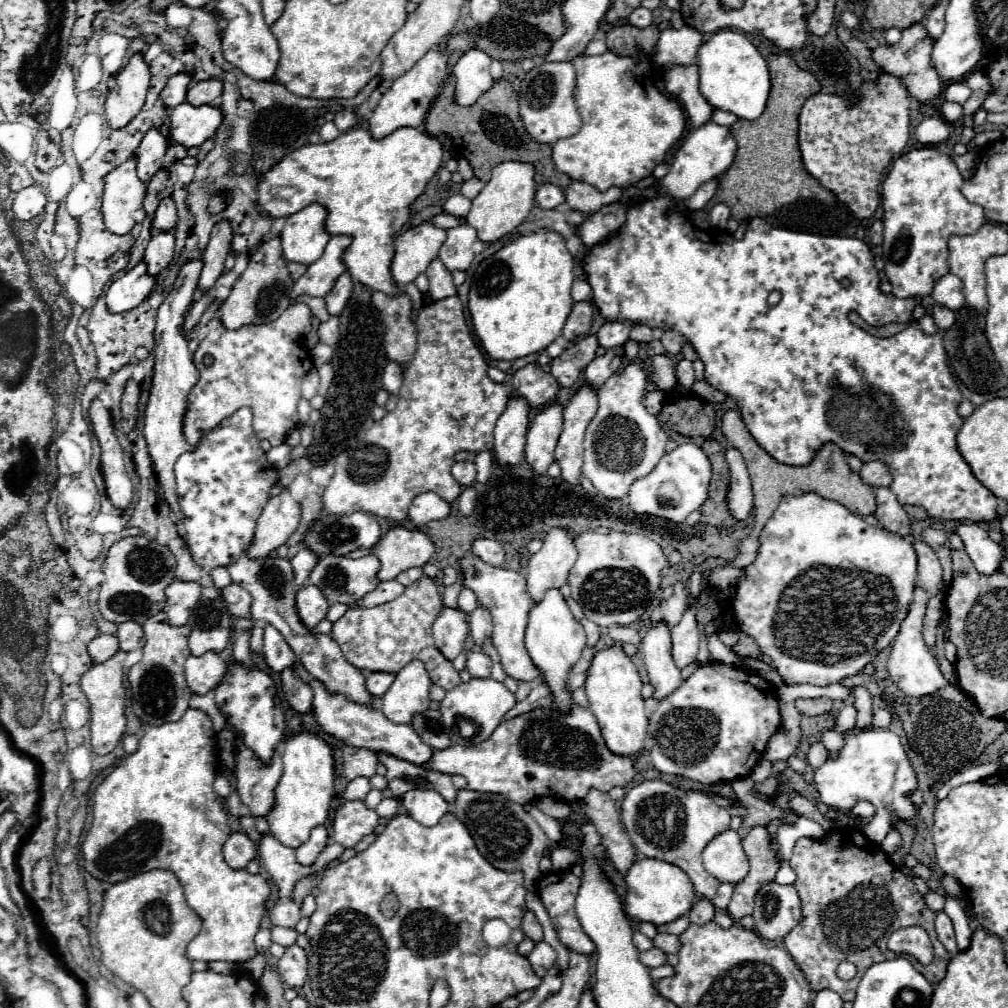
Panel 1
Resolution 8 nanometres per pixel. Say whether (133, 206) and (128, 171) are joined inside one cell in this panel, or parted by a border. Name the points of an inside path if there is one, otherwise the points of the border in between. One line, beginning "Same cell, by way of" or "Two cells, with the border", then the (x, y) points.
Same cell, by way of (134, 189)

